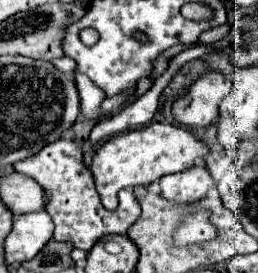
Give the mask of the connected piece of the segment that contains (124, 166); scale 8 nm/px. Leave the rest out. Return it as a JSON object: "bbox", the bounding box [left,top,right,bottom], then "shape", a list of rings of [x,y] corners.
{"bbox":[91,123,211,209],"shape":[[[151,123],[143,129],[115,135],[107,143],[103,143],[93,157],[91,171],[95,177],[95,187],[101,195],[101,203],[107,209],[115,209],[117,193],[121,189],[149,185],[153,181],[159,181],[163,175],[187,171],[189,167],[203,163],[209,153],[211,147],[201,139],[197,139],[191,131],[183,127],[175,127],[171,123]]]}

